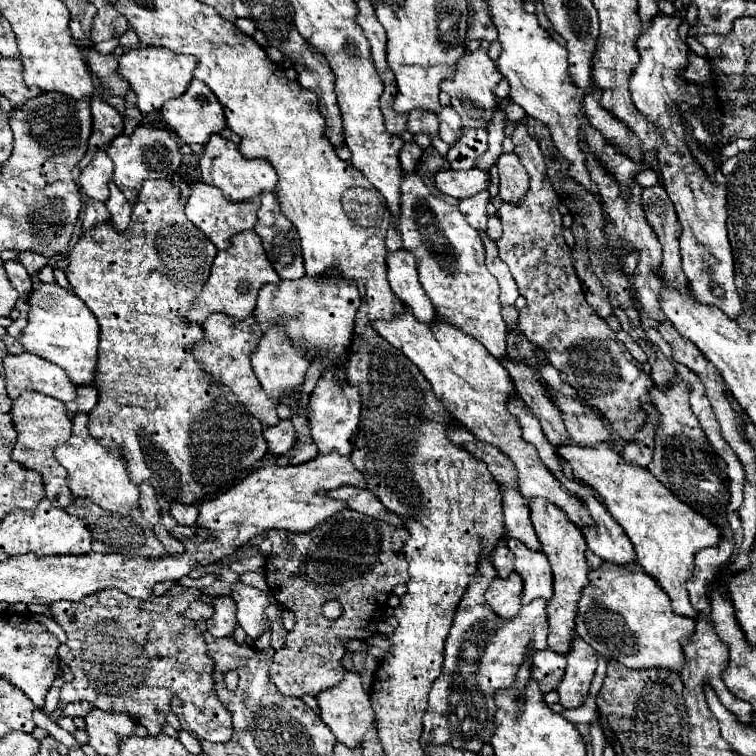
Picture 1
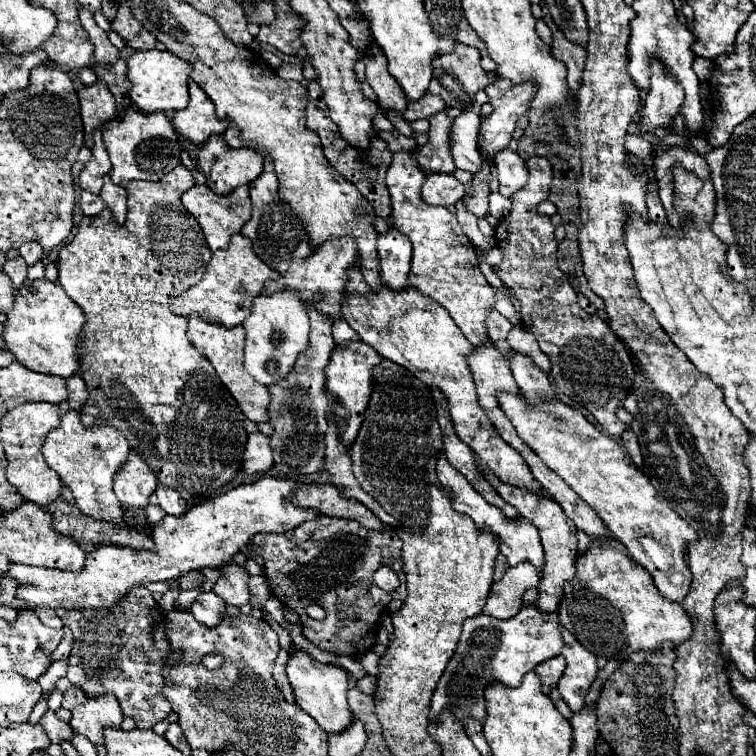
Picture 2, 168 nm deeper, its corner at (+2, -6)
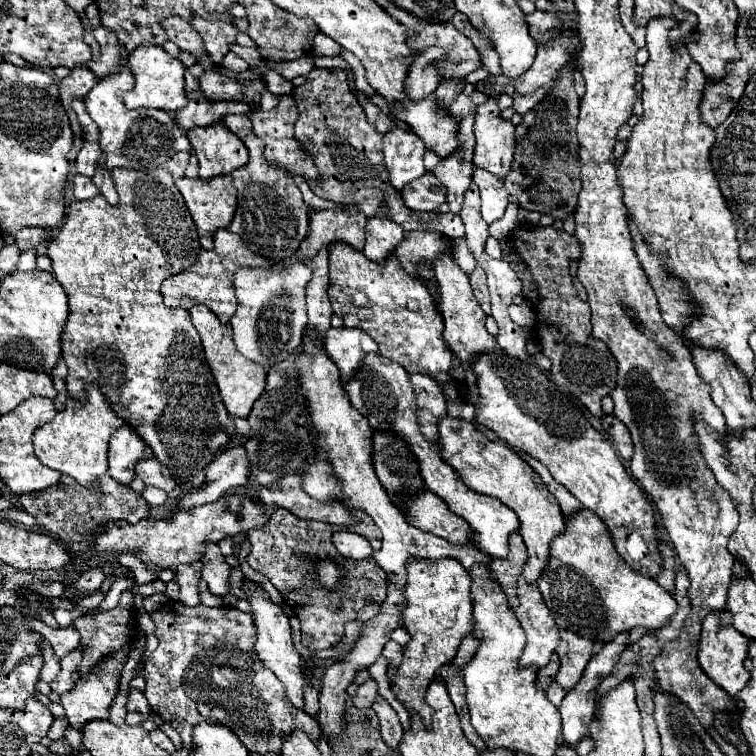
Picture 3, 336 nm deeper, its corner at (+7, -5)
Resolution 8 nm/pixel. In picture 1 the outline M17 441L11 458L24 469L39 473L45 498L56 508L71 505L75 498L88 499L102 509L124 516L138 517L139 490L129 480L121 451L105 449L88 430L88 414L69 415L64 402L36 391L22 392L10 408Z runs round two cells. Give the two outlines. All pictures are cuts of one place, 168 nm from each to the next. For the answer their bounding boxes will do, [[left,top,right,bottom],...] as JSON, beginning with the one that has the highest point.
[[10,391,75,508],[54,412,139,517]]

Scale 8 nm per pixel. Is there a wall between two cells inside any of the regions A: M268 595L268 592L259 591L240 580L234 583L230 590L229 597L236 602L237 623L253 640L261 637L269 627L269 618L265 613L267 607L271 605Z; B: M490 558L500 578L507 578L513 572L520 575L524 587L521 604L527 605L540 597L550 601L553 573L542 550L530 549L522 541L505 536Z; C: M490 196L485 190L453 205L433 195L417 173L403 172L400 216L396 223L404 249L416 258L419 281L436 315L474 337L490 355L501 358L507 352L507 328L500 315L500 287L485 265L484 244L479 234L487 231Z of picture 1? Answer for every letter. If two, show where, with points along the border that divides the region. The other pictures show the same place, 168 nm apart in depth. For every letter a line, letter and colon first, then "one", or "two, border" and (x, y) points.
A: one
B: two, border (504, 539), (507, 548), (513, 554), (512, 567), (514, 571)
C: two, border (457, 205), (464, 219), (478, 232)

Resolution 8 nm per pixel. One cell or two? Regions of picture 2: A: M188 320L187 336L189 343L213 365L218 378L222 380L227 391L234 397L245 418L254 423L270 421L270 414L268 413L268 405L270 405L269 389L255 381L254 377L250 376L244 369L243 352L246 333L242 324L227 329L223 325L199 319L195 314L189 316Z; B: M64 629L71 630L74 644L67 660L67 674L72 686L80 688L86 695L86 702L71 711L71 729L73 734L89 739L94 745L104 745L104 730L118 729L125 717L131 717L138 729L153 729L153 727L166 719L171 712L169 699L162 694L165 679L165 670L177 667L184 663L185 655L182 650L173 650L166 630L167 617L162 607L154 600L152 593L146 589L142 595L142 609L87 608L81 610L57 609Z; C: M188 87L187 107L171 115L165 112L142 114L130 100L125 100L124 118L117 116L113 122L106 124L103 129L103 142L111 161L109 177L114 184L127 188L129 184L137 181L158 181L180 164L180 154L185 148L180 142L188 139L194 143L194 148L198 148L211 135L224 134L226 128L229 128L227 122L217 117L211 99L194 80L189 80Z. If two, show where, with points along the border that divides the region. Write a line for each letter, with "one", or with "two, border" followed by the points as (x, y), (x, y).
A: one
B: two, border (87, 698), (109, 693), (119, 703), (125, 716)
C: two, border (170, 115), (172, 126), (183, 139)

